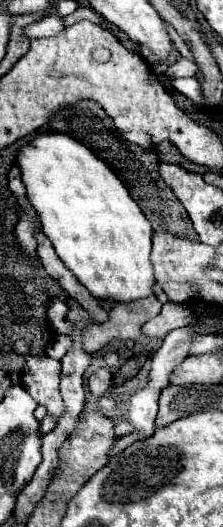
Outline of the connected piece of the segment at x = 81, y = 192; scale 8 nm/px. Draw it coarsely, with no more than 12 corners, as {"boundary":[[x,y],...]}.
{"boundary":[[86,146],[18,154],[58,258],[98,300],[154,296],[152,226]]}

